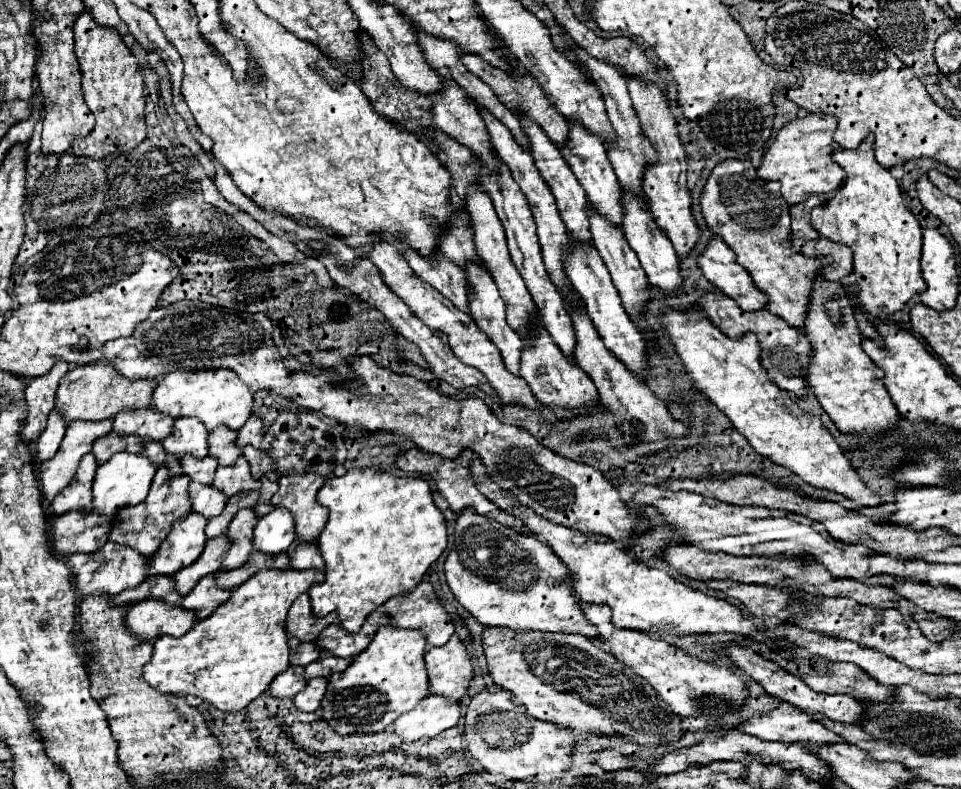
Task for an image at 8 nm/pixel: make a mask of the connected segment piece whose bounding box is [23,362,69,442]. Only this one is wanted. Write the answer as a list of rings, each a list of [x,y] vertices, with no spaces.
[[[57,362],[47,374],[37,376],[25,390],[25,400],[29,408],[29,416],[23,424],[25,442],[35,442],[39,434],[47,426],[47,416],[55,408],[55,394],[59,380],[67,374],[69,362]]]

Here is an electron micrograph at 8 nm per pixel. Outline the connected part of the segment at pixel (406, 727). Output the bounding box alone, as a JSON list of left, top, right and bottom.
[391,694,461,742]

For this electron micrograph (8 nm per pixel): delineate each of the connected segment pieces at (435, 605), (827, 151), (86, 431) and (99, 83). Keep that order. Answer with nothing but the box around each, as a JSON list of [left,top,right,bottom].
[[391,580,455,646],[757,114,845,204],[39,420,113,500],[71,12,145,160]]

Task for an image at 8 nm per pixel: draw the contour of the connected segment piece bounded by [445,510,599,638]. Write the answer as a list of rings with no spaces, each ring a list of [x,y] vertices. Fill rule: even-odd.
[[[473,510],[459,514],[455,522],[455,548],[451,548],[445,562],[445,576],[455,598],[483,624],[483,626],[505,626],[511,630],[541,630],[561,634],[581,634],[597,638],[597,626],[585,616],[581,602],[573,590],[573,578],[569,568],[553,554],[553,550],[541,544],[533,534],[517,534],[515,530],[501,526],[499,522],[477,516]]]

